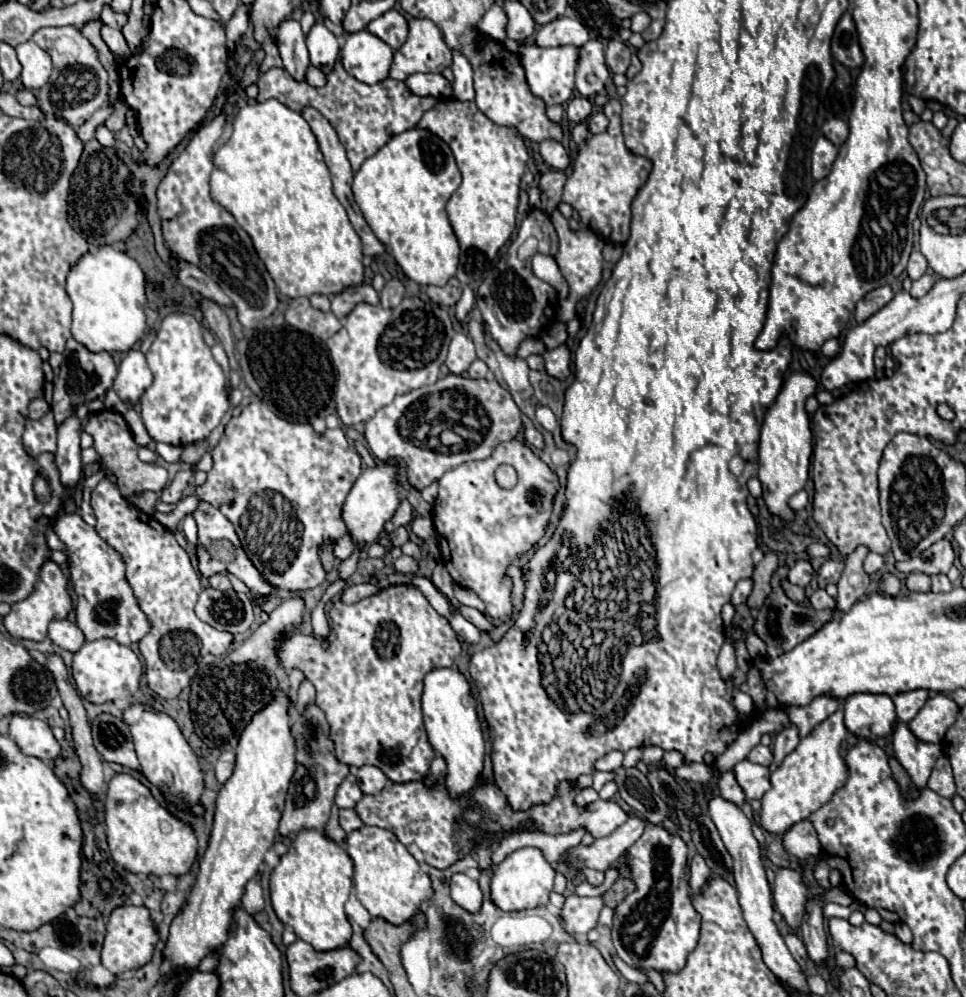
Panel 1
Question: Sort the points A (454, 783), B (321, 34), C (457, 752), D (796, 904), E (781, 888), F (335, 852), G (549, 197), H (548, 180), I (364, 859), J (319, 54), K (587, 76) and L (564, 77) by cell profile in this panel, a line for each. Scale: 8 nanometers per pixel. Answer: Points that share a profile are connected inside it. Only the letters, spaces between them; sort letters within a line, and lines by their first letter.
A C
B J
D E
F
G H
I
K
L

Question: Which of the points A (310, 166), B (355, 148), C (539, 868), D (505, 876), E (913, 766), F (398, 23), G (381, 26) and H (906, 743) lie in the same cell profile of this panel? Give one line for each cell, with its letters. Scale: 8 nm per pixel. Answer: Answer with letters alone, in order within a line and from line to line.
A
B
C D
E H
F G

